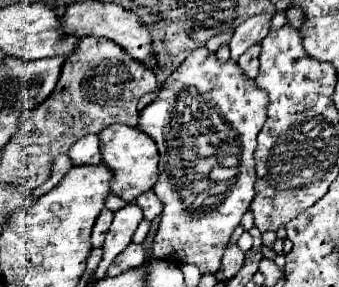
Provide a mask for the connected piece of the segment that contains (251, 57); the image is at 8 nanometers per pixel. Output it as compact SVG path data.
M254 44L246 54L240 56L238 60L238 66L242 70L242 74L248 78L248 80L254 80L256 74L258 74L258 54L260 54L260 44Z

